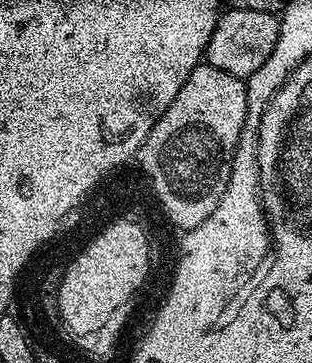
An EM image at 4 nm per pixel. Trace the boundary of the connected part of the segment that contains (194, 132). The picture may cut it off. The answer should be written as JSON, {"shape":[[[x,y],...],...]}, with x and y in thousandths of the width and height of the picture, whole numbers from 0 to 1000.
{"shape":[[[644,171],[622,193],[609,193],[609,215],[571,248],[558,281],[494,336],[481,369],[468,369],[462,408],[462,463],[484,477],[497,499],[500,523],[522,543],[545,595],[542,620],[564,634],[587,634],[599,620],[631,620],[654,609],[676,573],[699,567],[724,512],[737,501],[737,468],[750,446],[756,402],[782,344],[795,339],[795,237],[750,204],[724,204],[724,193],[699,193],[699,182],[673,182]]]}

